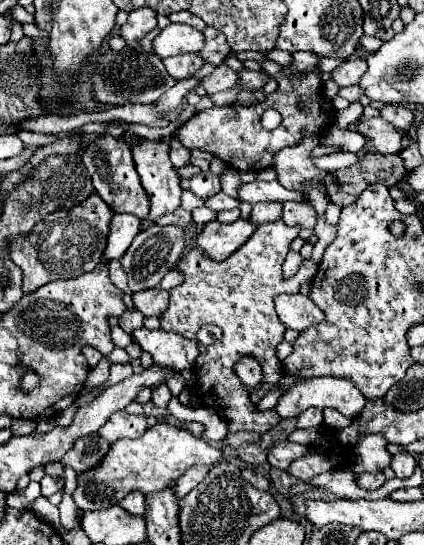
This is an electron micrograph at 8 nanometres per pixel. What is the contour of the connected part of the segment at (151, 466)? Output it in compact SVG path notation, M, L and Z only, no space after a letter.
M157 423L155 427L149 427L143 437L139 439L119 439L111 445L109 453L101 461L101 465L81 477L77 477L77 489L73 491L73 501L83 511L97 511L97 509L109 509L113 505L119 505L121 499L131 491L141 493L155 493L161 489L171 487L189 465L217 465L221 461L223 451L219 447L209 445L207 441L195 437L191 431L169 425L169 423Z

